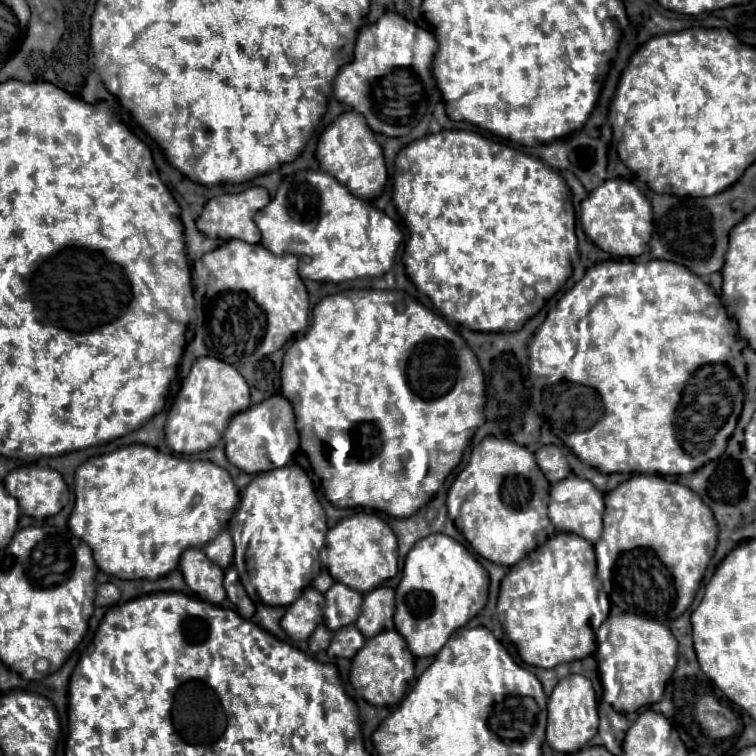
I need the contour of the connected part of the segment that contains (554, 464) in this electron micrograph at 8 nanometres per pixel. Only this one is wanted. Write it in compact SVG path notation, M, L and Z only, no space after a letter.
M543 445L543 447L539 447L539 451L535 453L535 459L537 459L539 469L543 471L543 475L547 477L547 481L551 485L561 481L561 479L565 479L571 473L563 451L559 447L555 447L555 445Z

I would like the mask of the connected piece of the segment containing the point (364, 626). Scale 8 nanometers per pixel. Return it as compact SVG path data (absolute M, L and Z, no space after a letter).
M377 587L371 593L363 595L363 609L357 619L357 629L365 639L381 633L385 629L393 629L393 613L395 613L395 591L391 587Z

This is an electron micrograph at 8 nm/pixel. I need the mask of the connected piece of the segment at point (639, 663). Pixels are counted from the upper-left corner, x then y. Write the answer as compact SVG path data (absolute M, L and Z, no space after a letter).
M622 612L610 614L596 636L595 659L599 663L603 699L619 713L631 713L643 705L657 703L677 665L677 639L669 627L635 613Z

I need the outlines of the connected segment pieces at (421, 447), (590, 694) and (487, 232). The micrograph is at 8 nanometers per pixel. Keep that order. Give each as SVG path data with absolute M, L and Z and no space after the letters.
M349 289L339 292L337 295L329 295L315 305L313 325L301 339L297 339L287 349L287 353L283 357L281 391L283 391L283 397L287 397L295 409L299 435L301 435L301 449L307 453L315 475L321 479L325 497L335 507L369 507L369 509L383 511L391 517L403 519L403 517L411 517L419 507L423 507L425 503L429 503L433 499L437 489L443 485L445 477L459 465L463 449L467 447L467 443L473 437L473 433L477 431L477 427L481 427L481 423L485 423L483 412L485 407L484 376L482 370L479 369L475 353L465 351L465 349L469 349L469 347L463 341L463 337L457 331L453 331L443 317L435 315L431 309L427 309L409 295L407 295L407 307L405 307L405 293L401 293L401 291Z
M569 675L569 677L561 679L549 697L547 709L549 709L547 743L555 751L575 753L583 745L587 745L589 739L597 733L597 725L599 725L597 699L595 699L595 691L593 691L591 681L583 675Z
M441 131L435 135L425 135L423 139L417 139L403 147L395 159L395 193L393 193L393 203L409 231L409 241L405 245L403 253L403 263L407 269L409 279L415 283L415 287L425 293L435 309L439 309L447 321L455 321L471 331L517 331L525 325L527 319L539 313L539 309L545 305L545 301L555 295L563 283L572 274L571 259L577 255L578 240L575 234L575 209L571 203L571 191L565 183L565 179L547 167L541 159L529 157L505 143L495 143L491 141L489 149L489 139L485 139L479 133L473 131Z

